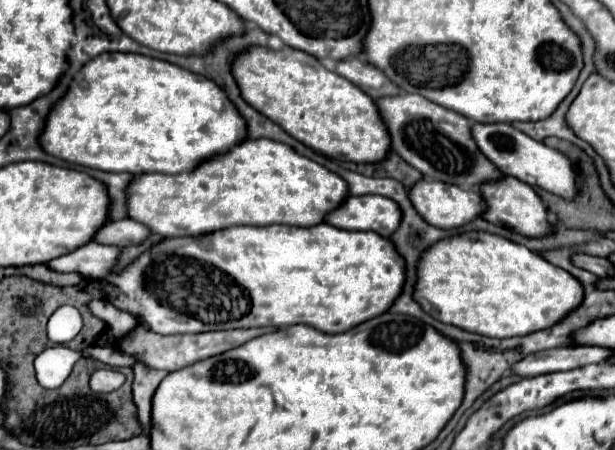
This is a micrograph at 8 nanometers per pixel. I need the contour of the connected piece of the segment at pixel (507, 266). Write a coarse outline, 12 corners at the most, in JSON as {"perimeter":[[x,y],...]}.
{"perimeter":[[470,231],[422,253],[414,299],[506,339],[554,327],[582,283]]}

